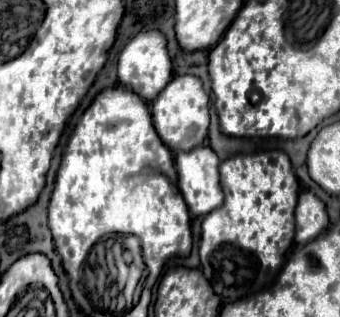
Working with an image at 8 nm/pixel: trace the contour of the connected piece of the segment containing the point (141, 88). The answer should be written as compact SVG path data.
M159 29L139 31L119 53L117 77L123 87L135 91L141 99L151 103L155 95L171 81L171 59L167 53L167 39Z

